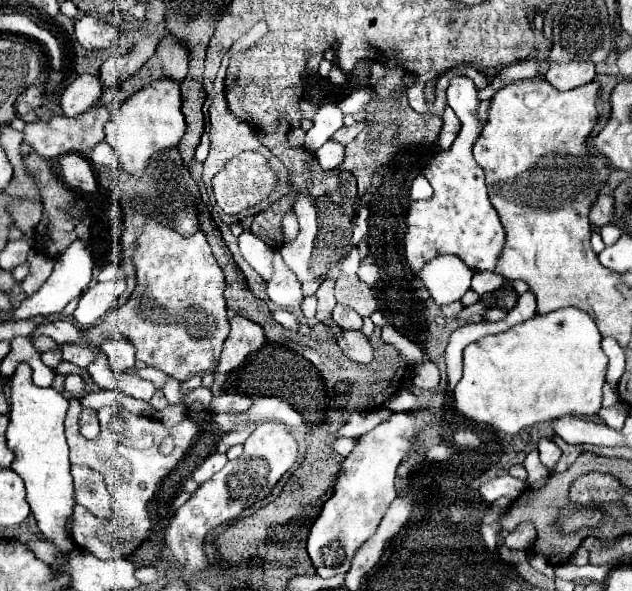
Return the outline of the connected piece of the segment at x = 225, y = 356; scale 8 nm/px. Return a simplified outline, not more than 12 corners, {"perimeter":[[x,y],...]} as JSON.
{"perimeter":[[242,315],[232,331],[216,367],[228,373],[266,343],[264,329]]}

